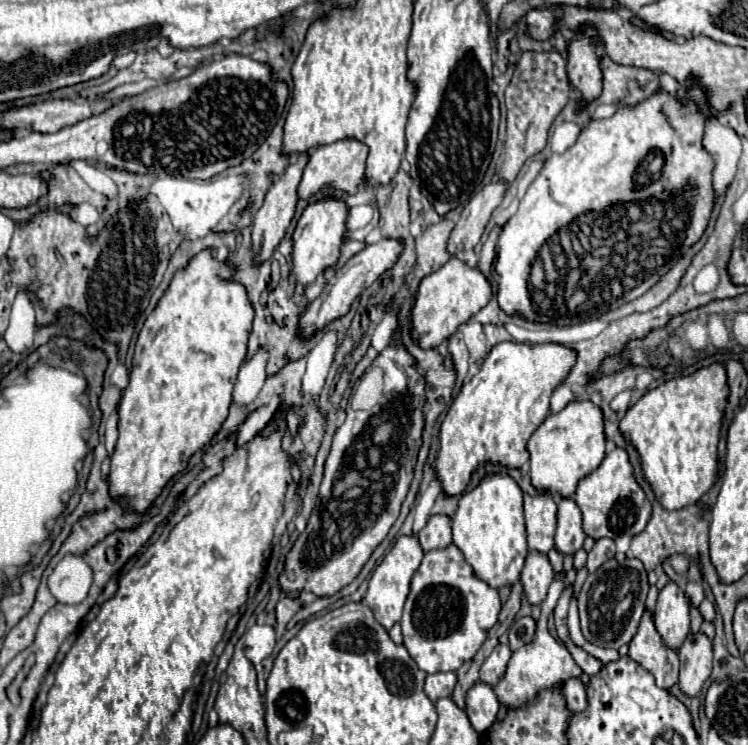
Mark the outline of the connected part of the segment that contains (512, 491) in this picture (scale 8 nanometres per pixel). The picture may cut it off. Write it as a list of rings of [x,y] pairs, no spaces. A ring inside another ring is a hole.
[[[484,474],[476,488],[460,496],[458,510],[452,518],[452,534],[454,544],[464,552],[478,578],[488,582],[492,588],[504,584],[512,586],[520,578],[528,554],[520,486],[508,474]]]

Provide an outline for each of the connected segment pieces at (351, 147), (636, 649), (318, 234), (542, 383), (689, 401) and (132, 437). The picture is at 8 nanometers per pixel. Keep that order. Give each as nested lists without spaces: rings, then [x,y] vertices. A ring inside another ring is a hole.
[[[344,138],[328,146],[318,146],[310,156],[308,166],[304,168],[304,176],[298,186],[298,196],[308,198],[318,190],[322,190],[324,186],[332,186],[336,190],[346,190],[350,194],[356,194],[366,186],[366,178],[364,178],[366,158],[368,158],[368,146],[364,146],[364,142],[356,142],[356,138]]]
[[[648,610],[644,612],[638,632],[630,642],[628,656],[652,672],[658,686],[672,688],[678,682],[678,652],[664,646],[664,640],[654,628],[652,612]]]
[[[324,198],[304,208],[294,230],[294,252],[292,252],[294,262],[292,272],[300,284],[304,286],[310,284],[324,268],[334,266],[338,262],[346,232],[346,220],[348,220],[348,206],[336,198]]]
[[[500,342],[490,350],[480,372],[454,398],[440,428],[440,452],[434,470],[448,496],[464,492],[472,472],[484,460],[508,468],[528,464],[528,438],[550,414],[550,396],[566,380],[576,356],[576,350],[554,342]]]
[[[714,362],[710,366],[696,370],[690,376],[672,378],[660,384],[658,388],[648,390],[634,406],[628,408],[626,416],[622,418],[620,430],[624,432],[626,440],[630,440],[636,446],[644,476],[652,484],[658,502],[666,510],[676,510],[676,508],[696,504],[714,486],[720,472],[718,442],[720,442],[722,422],[726,416],[728,396],[730,396],[730,388],[728,388],[726,366],[722,362]]]
[[[212,250],[198,252],[174,274],[164,296],[140,330],[132,358],[130,384],[122,392],[118,404],[120,436],[108,476],[110,494],[114,498],[126,498],[134,512],[146,512],[150,508],[166,482],[186,468],[188,458],[212,440],[228,416],[232,390],[238,368],[246,358],[246,344],[254,318],[248,292],[234,280],[234,274],[236,266],[228,260],[216,260]]]

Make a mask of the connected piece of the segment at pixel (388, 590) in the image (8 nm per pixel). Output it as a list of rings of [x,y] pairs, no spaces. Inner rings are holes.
[[[416,534],[398,536],[392,550],[384,556],[384,560],[372,572],[372,578],[368,582],[368,592],[364,596],[364,604],[374,612],[374,618],[386,630],[390,630],[394,626],[394,622],[398,622],[402,616],[402,606],[404,606],[404,600],[410,592],[410,580],[412,580],[416,568],[420,566],[422,556],[424,556],[424,552],[422,552],[422,546],[420,546],[420,540]]]

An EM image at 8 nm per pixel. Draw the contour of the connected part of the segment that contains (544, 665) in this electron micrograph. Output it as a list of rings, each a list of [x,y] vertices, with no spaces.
[[[564,570],[556,574],[556,580],[550,584],[550,590],[548,590],[548,598],[542,602],[542,616],[538,620],[538,626],[536,626],[536,634],[532,638],[532,642],[528,642],[526,646],[518,648],[516,652],[512,652],[512,658],[508,662],[508,668],[504,672],[504,676],[500,678],[500,682],[494,686],[494,692],[498,696],[498,700],[508,706],[508,708],[516,708],[528,700],[532,700],[536,696],[538,690],[542,688],[550,688],[550,686],[558,686],[570,678],[578,678],[582,674],[580,666],[574,662],[574,658],[570,656],[570,652],[566,650],[564,644],[560,644],[558,640],[554,640],[546,628],[546,618],[548,614],[554,610],[556,606],[556,600],[560,598],[562,590],[564,590]]]

